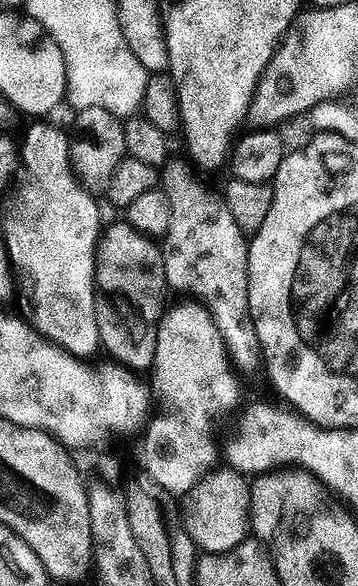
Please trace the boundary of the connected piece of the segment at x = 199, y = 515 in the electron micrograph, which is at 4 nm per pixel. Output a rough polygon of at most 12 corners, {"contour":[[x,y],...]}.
{"contour":[[217,467],[186,493],[183,525],[203,553],[248,540],[251,486]]}

